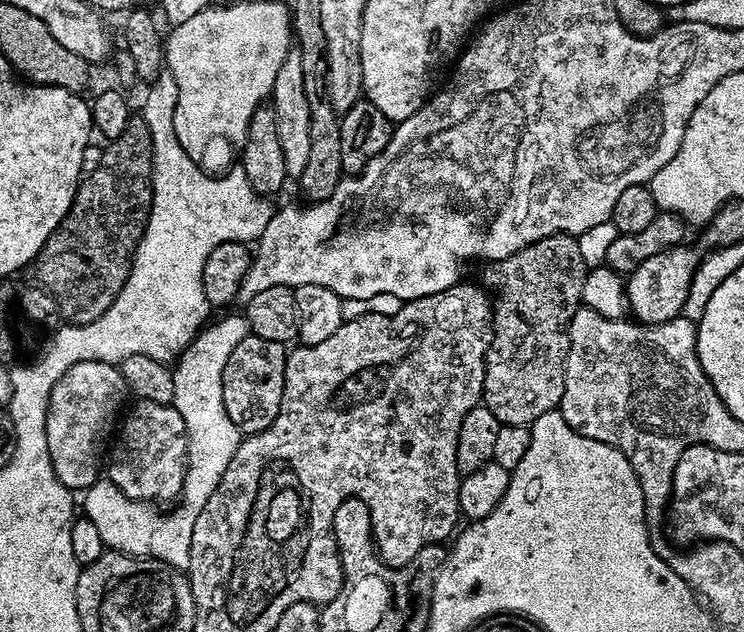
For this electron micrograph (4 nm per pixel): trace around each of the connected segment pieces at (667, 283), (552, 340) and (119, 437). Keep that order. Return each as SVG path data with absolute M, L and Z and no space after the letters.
M682 243L670 250L662 250L662 254L646 258L642 266L627 273L628 311L639 323L661 324L683 313L686 294L690 294L690 282L702 259L702 252L688 247L687 243Z
M559 232L542 238L504 260L495 261L484 276L483 287L494 297L492 342L484 358L483 407L489 408L500 425L531 426L542 414L559 409L564 389L564 360L568 356L568 323L582 304L582 282L590 267L584 261L581 241Z
M137 399L132 409L119 421L114 443L110 448L112 461L107 461L106 476L126 498L132 500L172 500L183 493L184 470L188 463L188 435L182 414L172 404L159 404Z

